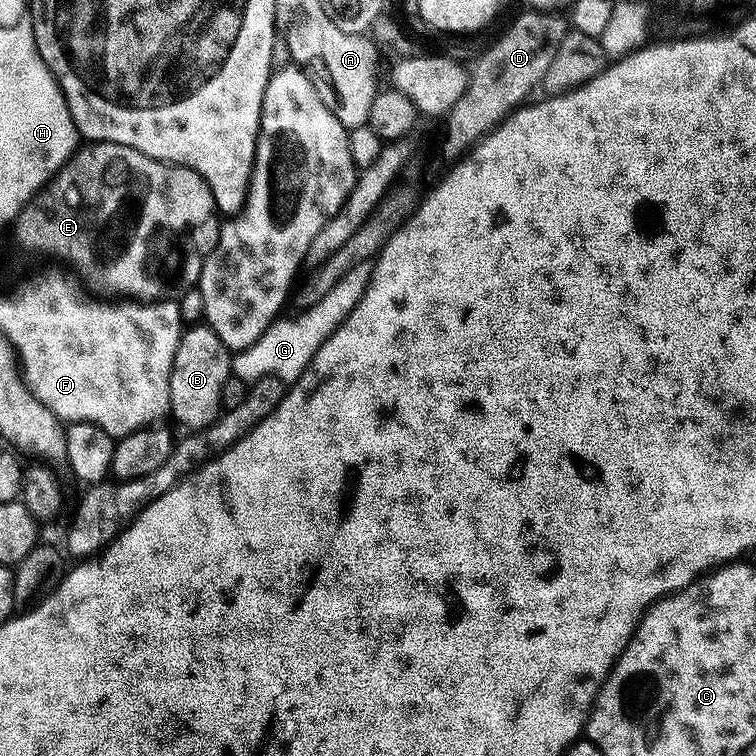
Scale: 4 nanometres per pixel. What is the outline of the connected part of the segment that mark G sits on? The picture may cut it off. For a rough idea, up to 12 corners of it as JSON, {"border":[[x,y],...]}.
{"border":[[372,260],[297,316],[277,318],[232,357],[251,386],[295,384],[358,306]]}

